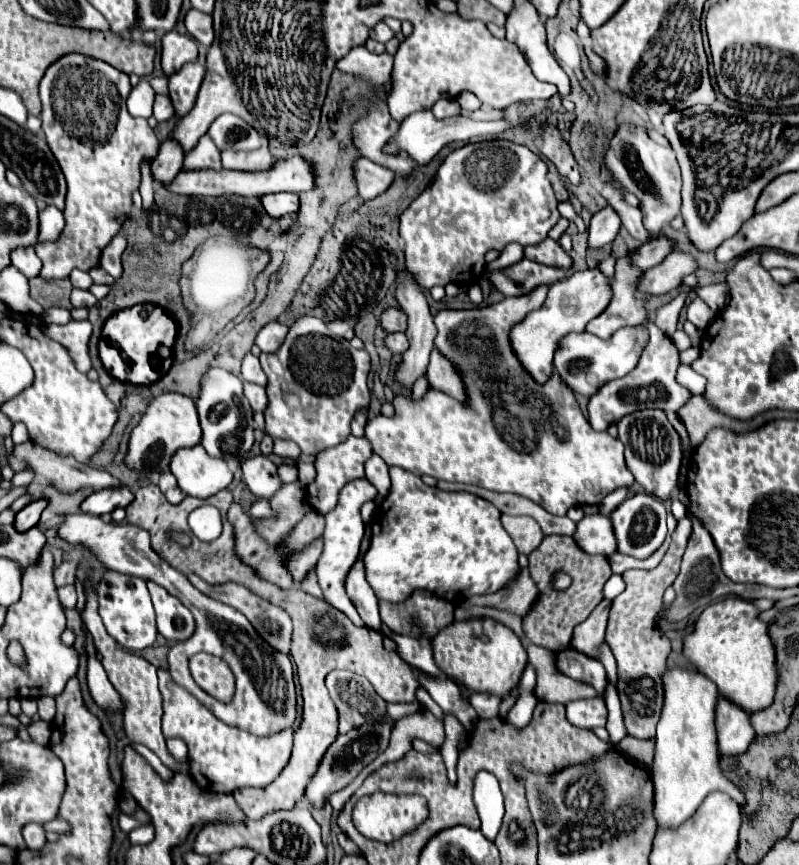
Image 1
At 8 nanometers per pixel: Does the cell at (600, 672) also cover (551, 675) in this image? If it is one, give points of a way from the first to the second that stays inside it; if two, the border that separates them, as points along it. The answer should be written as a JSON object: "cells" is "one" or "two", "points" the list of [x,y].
{"cells":"two","points":[[558,654],[556,657],[557,666],[558,669],[562,670],[562,673],[571,677],[574,681],[592,686],[600,695]]}

